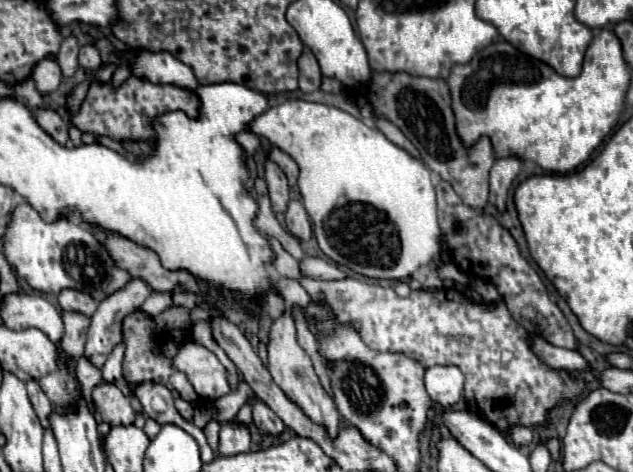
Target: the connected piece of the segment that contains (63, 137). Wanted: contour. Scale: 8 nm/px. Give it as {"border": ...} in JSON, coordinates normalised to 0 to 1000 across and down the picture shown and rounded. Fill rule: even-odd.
{"border":[[[60,233],[60,237],[57,237],[57,254],[60,254],[60,263],[63,263],[88,301],[95,301],[95,305],[104,305],[104,301],[107,301],[107,267],[111,267],[111,263],[104,263],[104,258],[95,250],[92,237],[85,237],[85,233]]]}

